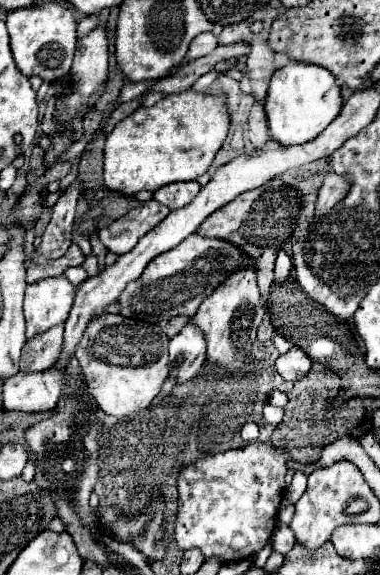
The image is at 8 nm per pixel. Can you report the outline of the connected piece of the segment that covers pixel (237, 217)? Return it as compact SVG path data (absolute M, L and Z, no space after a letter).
M271 181L267 189L251 189L241 193L237 199L227 203L225 207L211 213L199 227L197 233L203 237L217 237L221 241L229 241L233 245L239 245L249 253L249 257L257 263L257 283L263 301L269 299L271 285L273 285L273 267L275 267L275 255L277 249L287 247L291 241L291 233L295 225L283 225L287 221L295 221L299 213L299 199L291 187L281 185L279 181Z

